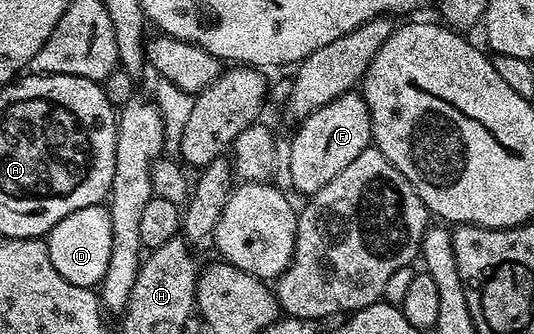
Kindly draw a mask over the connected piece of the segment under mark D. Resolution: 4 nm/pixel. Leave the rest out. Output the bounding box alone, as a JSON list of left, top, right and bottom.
[46,203,111,289]

